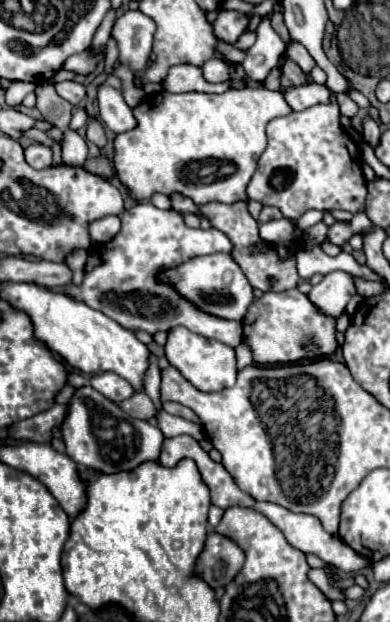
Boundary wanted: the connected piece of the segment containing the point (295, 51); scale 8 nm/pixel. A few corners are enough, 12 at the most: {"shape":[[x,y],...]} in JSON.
{"shape":[[290,43],[286,55],[302,67],[304,73],[316,67],[302,45]]}

